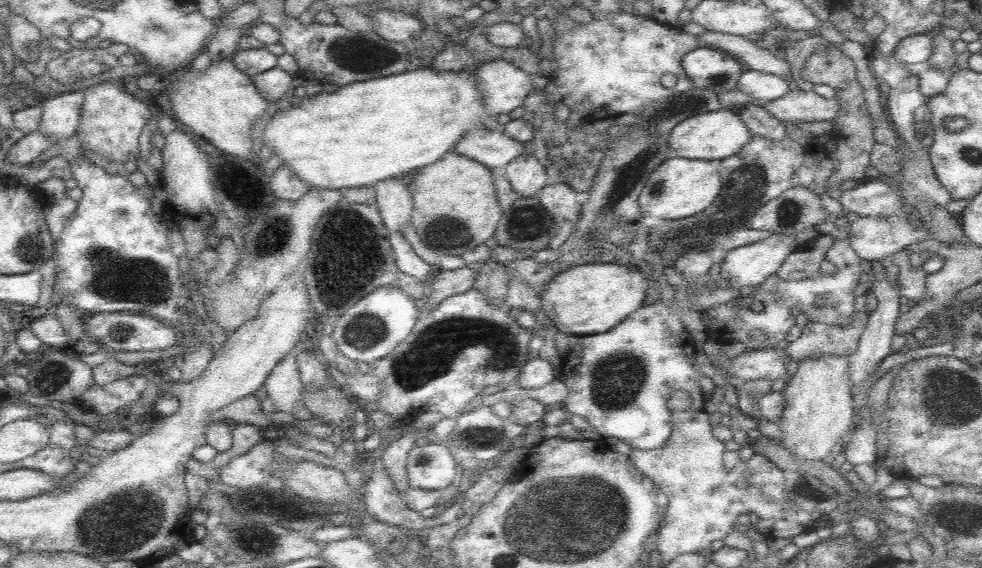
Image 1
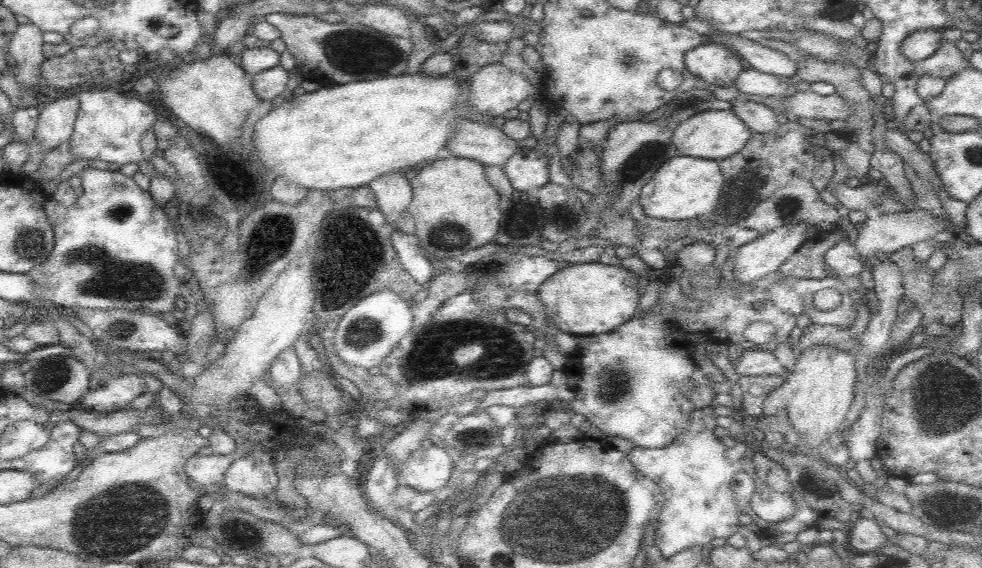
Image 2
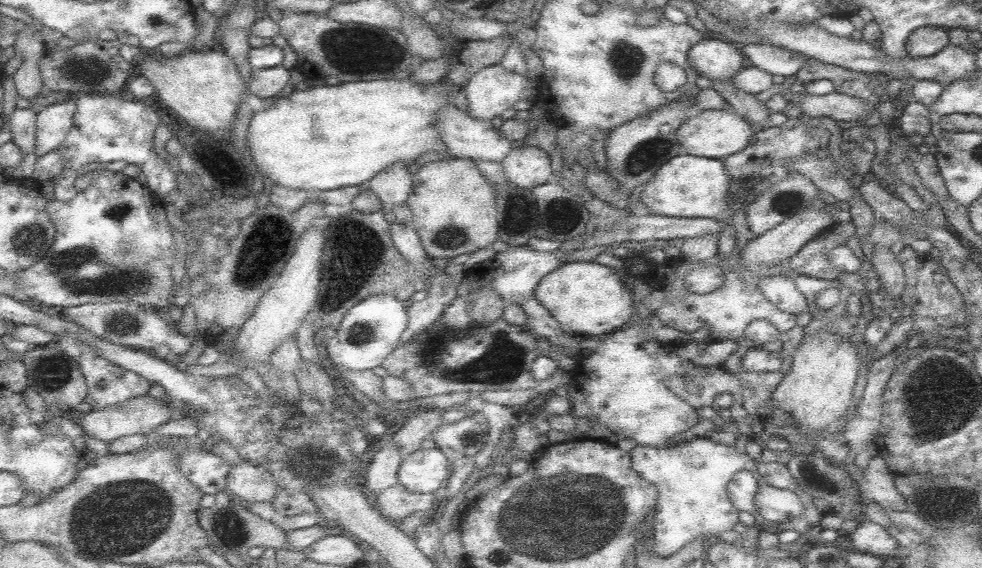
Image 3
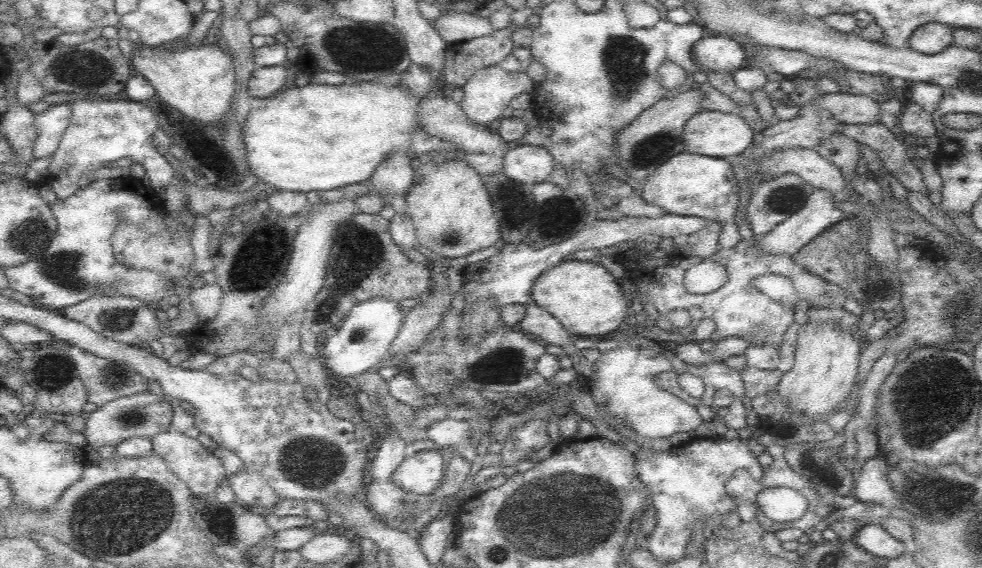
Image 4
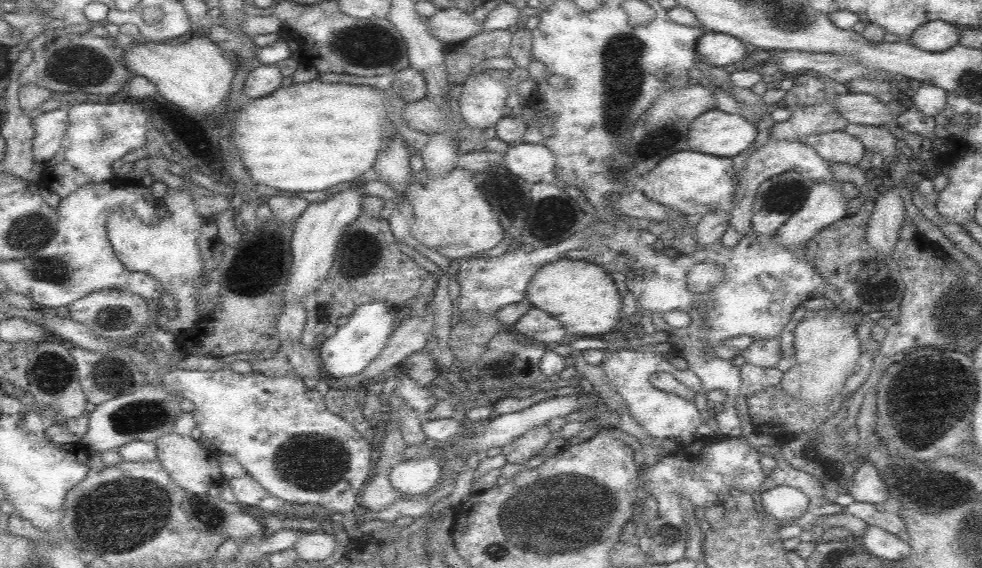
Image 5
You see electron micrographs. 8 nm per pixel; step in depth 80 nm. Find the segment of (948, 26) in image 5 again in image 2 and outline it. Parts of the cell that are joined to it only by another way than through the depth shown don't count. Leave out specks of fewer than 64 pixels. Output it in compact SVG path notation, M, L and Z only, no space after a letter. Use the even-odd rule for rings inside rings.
M944 27L936 30L928 28L913 32L904 40L902 54L913 63L928 58L944 42L943 30Z

